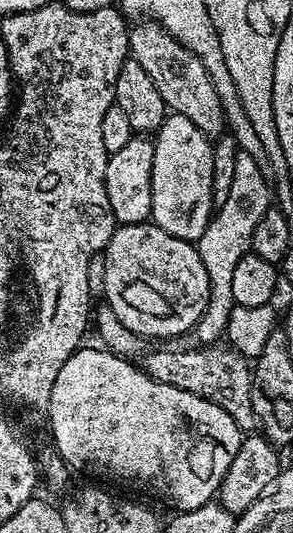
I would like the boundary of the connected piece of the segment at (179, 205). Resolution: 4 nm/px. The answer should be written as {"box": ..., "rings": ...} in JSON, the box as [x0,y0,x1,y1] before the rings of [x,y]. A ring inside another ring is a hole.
{"box":[150,113,216,243],"rings":[[[171,113],[157,130],[153,144],[150,218],[154,225],[164,228],[164,232],[185,242],[197,243],[198,238],[204,236],[204,228],[208,228],[216,209],[212,180],[214,148],[211,139],[200,128],[196,128],[192,120]]]}

